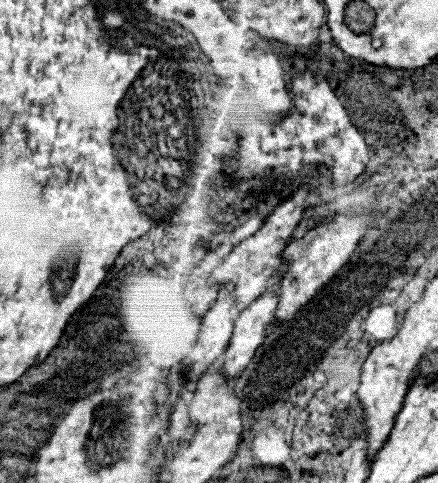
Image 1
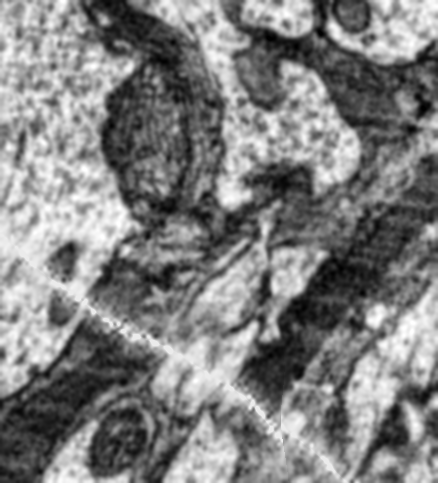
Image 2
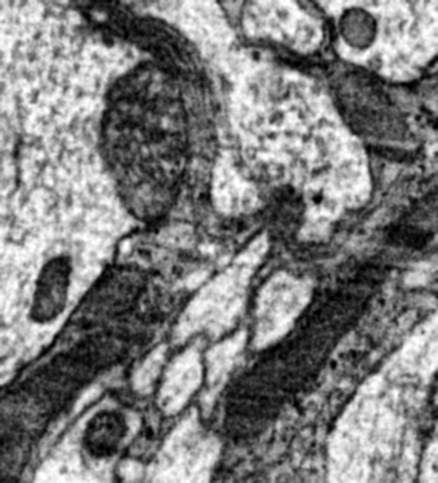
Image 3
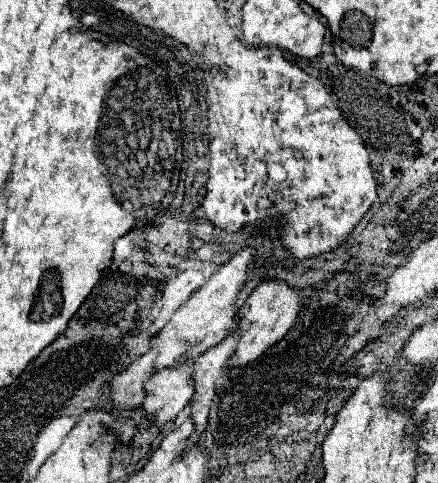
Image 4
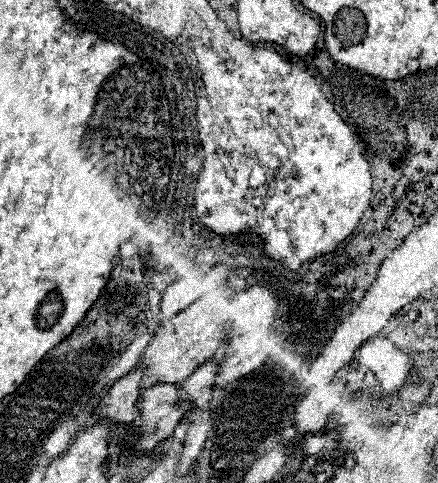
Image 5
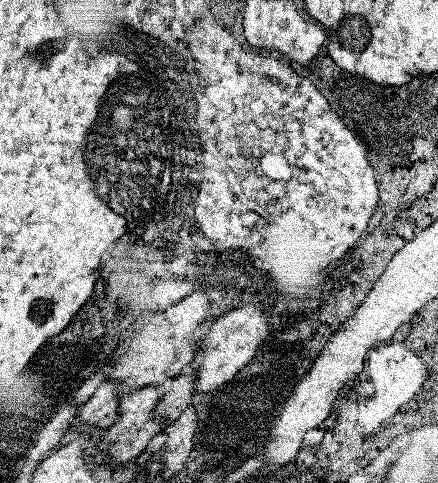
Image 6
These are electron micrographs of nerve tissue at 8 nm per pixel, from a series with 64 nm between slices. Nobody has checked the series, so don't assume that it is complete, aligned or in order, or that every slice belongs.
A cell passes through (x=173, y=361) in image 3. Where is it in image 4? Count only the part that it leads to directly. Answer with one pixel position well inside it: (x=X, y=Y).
(x=166, y=394)

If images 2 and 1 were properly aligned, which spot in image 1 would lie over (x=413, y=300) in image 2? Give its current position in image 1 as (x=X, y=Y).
(x=421, y=306)

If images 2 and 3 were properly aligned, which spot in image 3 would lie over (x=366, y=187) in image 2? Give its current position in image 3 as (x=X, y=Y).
(x=373, y=200)

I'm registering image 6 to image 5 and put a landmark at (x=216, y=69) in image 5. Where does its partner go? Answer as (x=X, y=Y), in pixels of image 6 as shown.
(x=221, y=74)

